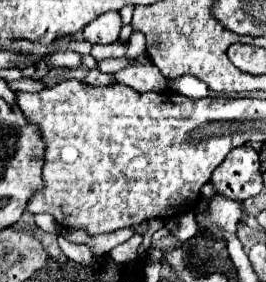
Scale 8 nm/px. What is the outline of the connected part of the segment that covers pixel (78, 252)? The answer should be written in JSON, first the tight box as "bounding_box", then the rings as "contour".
{"bounding_box":[58,235,94,265],"contour":[[[58,235],[58,243],[60,243],[62,253],[64,253],[68,259],[72,259],[74,263],[80,263],[80,265],[90,265],[90,261],[92,261],[92,257],[94,257],[94,251],[92,251],[88,245],[86,245],[86,247],[74,245],[74,243],[66,241],[62,235]]]}

